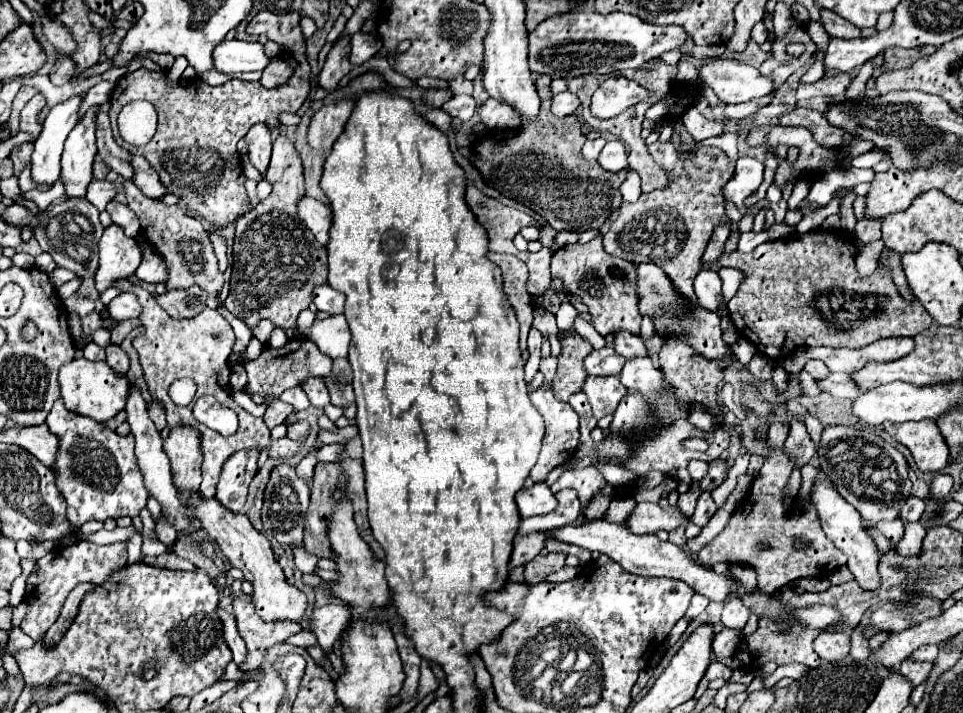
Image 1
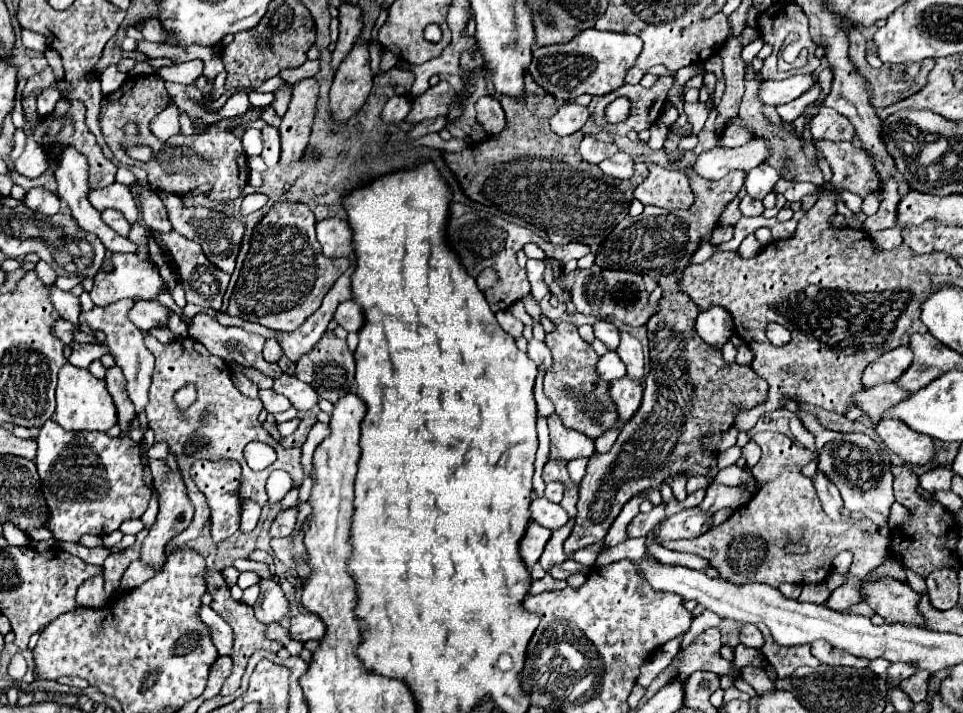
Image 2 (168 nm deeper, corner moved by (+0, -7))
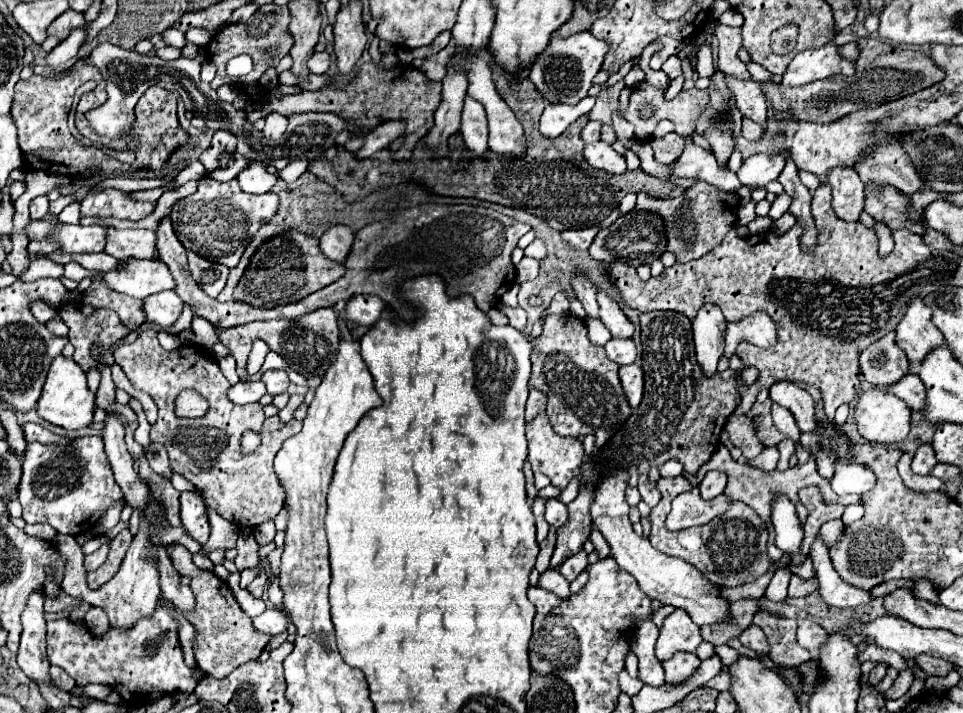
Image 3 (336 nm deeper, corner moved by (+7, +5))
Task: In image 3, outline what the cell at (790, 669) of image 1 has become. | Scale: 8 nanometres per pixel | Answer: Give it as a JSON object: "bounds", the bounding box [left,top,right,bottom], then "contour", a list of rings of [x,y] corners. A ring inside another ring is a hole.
{"bounds":[656,608,702,662],"contour":[[[676,608],[660,628],[660,636],[656,642],[656,658],[660,662],[670,660],[676,652],[696,652],[702,644],[700,626],[692,622],[688,612]]]}

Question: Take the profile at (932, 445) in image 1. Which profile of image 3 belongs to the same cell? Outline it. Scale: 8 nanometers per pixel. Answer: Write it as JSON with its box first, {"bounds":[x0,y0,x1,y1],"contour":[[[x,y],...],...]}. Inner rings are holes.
{"bounds":[856,388,912,444],"contour":[[[870,388],[860,394],[856,404],[858,432],[876,444],[904,442],[910,434],[912,410],[882,388]]]}

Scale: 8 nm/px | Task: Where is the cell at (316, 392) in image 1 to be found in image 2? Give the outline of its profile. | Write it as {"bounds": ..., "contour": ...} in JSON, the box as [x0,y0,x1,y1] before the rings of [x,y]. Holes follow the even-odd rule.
{"bounds":[273,374,317,410],"contour":[[[283,374],[281,378],[275,380],[273,390],[277,394],[283,394],[287,400],[291,400],[293,408],[297,408],[297,410],[311,410],[313,406],[317,406],[315,390],[309,384],[297,380],[297,376]]]}

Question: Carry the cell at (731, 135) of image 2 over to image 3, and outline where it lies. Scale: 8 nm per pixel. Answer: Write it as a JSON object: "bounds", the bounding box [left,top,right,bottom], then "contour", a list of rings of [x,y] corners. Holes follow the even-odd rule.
{"bounds":[742,118,764,140],"contour":[[[744,118],[744,122],[742,122],[742,136],[744,136],[744,138],[748,138],[748,140],[758,140],[762,134],[764,134],[764,130],[762,130],[756,122]]]}

